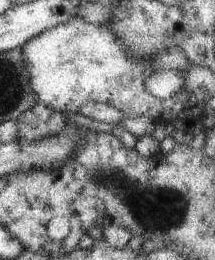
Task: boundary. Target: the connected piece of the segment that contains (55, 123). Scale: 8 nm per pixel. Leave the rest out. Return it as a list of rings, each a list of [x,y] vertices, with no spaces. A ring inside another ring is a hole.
[[[37,103],[33,108],[26,110],[16,120],[19,132],[17,137],[21,138],[23,142],[37,141],[39,138],[47,138],[49,134],[59,134],[61,130],[65,130],[67,124],[74,123],[69,121],[66,113],[53,110],[48,106]]]

